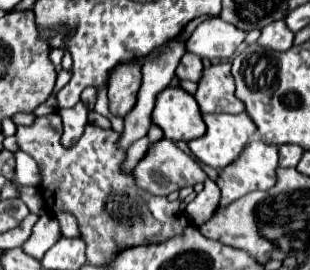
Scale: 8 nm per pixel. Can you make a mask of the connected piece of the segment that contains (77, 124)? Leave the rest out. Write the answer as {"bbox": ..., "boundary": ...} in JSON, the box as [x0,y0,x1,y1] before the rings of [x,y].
{"bbox":[58,101,88,147],"boundary":[[[80,101],[78,105],[70,107],[70,109],[60,109],[58,111],[64,123],[64,135],[62,135],[62,143],[66,147],[74,145],[78,135],[82,135],[84,125],[88,123],[88,105],[84,101]]]}

